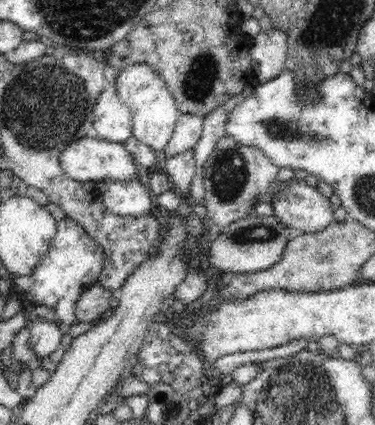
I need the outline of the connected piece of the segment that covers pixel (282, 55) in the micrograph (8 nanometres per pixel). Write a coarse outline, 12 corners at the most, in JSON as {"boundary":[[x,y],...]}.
{"boundary":[[260,31],[250,49],[260,83],[284,70],[286,34]]}

